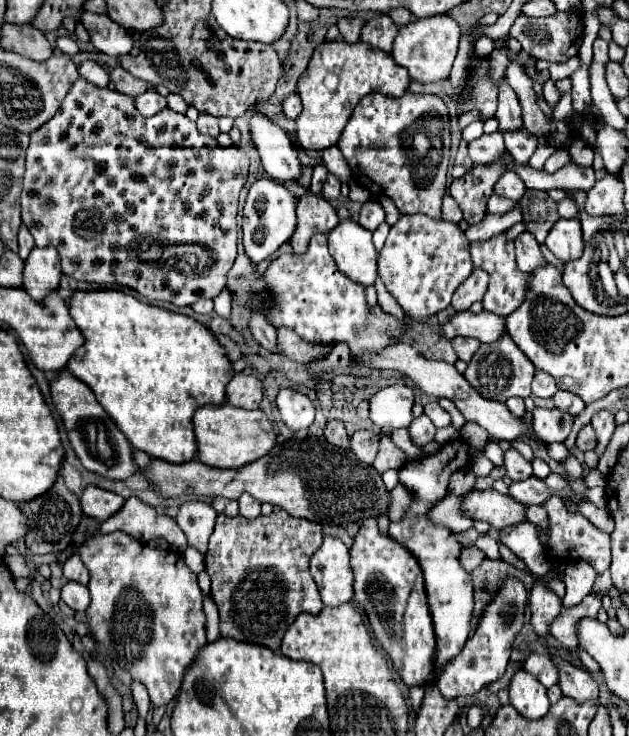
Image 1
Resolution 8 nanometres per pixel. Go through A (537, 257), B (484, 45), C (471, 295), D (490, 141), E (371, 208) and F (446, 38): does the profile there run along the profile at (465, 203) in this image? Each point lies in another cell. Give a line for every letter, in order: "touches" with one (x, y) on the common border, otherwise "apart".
A: apart
B: apart
C: apart
D: touches (491, 162)
E: apart
F: apart

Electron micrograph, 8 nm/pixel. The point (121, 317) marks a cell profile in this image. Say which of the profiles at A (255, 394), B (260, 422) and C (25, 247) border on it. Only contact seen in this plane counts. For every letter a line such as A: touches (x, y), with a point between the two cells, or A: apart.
A: touches (226, 387)
B: touches (193, 423)
C: apart

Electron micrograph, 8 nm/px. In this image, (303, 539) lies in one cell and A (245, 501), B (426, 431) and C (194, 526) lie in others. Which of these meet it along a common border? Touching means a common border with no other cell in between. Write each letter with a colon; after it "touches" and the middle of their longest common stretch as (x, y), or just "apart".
A: touches (249, 518)
B: apart
C: touches (211, 534)

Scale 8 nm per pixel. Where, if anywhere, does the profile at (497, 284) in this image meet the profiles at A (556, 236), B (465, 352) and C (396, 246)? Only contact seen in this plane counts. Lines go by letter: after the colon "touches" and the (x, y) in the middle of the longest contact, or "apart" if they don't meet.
A: apart
B: apart
C: touches (470, 256)

